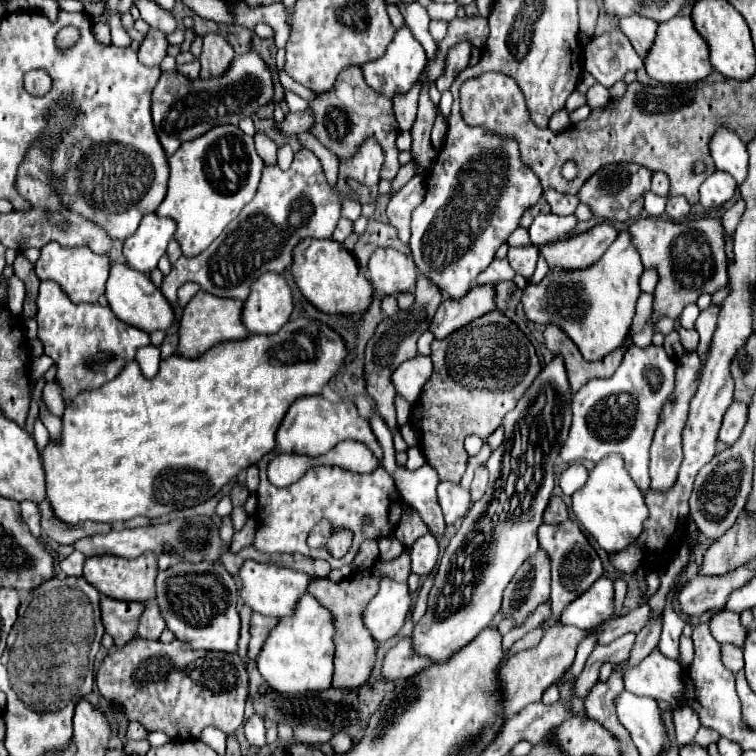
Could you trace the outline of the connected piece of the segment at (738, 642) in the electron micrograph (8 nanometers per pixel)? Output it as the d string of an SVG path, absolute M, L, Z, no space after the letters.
M728 611L714 613L712 621L710 621L710 629L718 643L732 643L736 647L742 647L746 635L748 635L748 629L742 627L742 623L740 623L740 615L728 613Z

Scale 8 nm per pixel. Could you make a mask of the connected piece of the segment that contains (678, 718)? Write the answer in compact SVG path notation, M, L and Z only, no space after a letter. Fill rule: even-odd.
M678 707L674 711L674 729L676 729L678 747L692 743L698 727L700 727L700 719L690 707Z

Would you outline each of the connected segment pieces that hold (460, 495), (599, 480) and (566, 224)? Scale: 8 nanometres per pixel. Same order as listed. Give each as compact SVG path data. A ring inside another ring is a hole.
M442 481L438 485L438 501L444 511L446 525L454 525L458 519L462 519L468 513L470 503L472 503L468 491L464 491L460 485L448 483L448 481Z
M608 455L594 467L586 485L572 495L572 511L606 553L618 553L630 547L642 535L644 521L648 519L644 493L626 473L620 455Z
M554 213L538 215L534 219L534 223L530 225L528 233L532 237L532 243L536 247L542 247L546 243L570 237L574 227L576 227L576 223L578 223L576 215L568 215L568 217L560 217L560 215L554 215Z

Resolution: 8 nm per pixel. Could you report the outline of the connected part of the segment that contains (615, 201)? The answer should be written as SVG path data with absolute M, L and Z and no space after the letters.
M614 163L608 167L602 167L598 173L594 173L584 187L580 189L580 201L590 205L596 213L596 217L600 219L608 219L608 221L628 221L640 215L642 211L642 203L644 203L644 193L650 191L650 179L652 179L652 171L642 167L642 165L634 165L634 163Z

